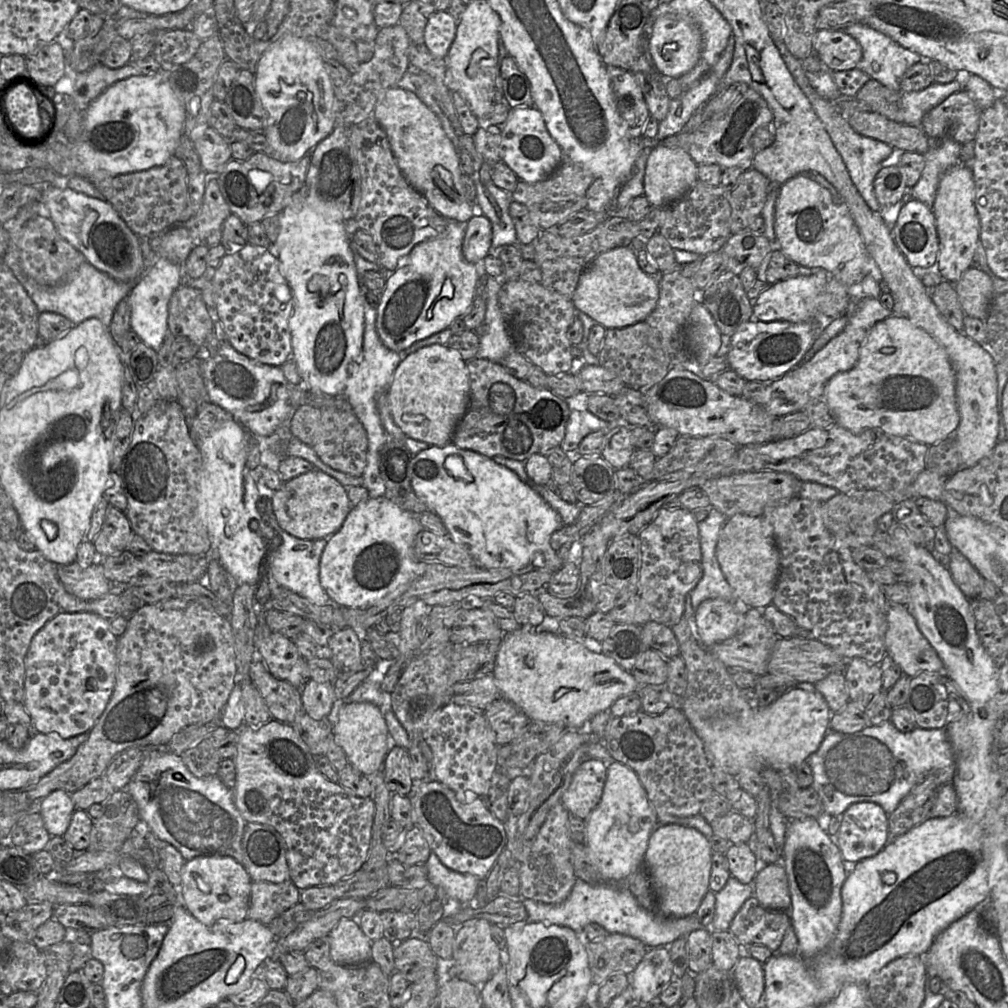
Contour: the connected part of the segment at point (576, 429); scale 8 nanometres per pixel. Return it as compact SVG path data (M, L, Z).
M571 397L564 400L570 408L570 415L560 448L568 455L577 456L577 448L582 439L588 434L599 430L611 430L616 426L624 425L624 421L609 423L601 420L590 413L584 404L577 401L577 398Z

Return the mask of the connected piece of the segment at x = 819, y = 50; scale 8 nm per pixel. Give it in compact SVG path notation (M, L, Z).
M817 30L813 51L830 72L856 68L862 58L861 45L842 30Z

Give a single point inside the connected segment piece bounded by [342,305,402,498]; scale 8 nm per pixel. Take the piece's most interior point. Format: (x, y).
(372, 372)

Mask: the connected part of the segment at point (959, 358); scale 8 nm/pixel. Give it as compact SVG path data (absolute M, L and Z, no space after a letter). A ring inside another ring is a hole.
M847 177L847 182L834 186L847 206L865 243L871 262L879 273L883 290L889 291L894 300L893 314L908 318L914 325L926 331L945 350L955 372L956 403L960 421L953 437L960 454L960 467L968 468L987 456L998 442L999 413L997 409L996 364L985 346L972 340L949 324L929 296L929 290L914 274L900 249L891 228L879 212L873 211Z

